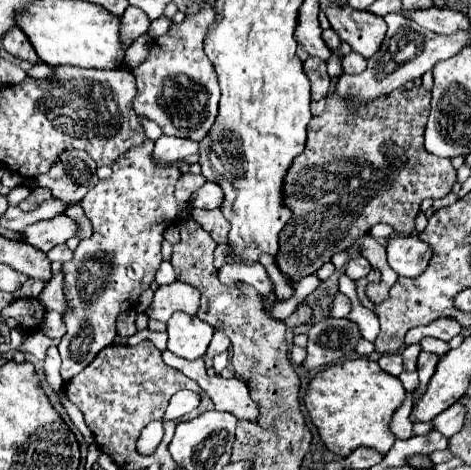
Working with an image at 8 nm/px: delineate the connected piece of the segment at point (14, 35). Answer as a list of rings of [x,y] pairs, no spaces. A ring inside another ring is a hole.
[[[9,29],[5,35],[3,35],[3,49],[17,57],[17,59],[23,59],[23,61],[29,61],[29,63],[39,63],[39,57],[35,53],[35,49],[29,45],[27,37],[21,33],[21,29]]]

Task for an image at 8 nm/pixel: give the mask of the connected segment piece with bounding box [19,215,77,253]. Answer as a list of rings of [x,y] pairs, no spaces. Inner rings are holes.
[[[65,215],[65,217],[55,217],[55,221],[39,221],[35,225],[29,225],[27,229],[23,229],[19,241],[27,243],[43,253],[49,253],[55,245],[65,243],[75,233],[77,233],[75,221],[71,221]]]

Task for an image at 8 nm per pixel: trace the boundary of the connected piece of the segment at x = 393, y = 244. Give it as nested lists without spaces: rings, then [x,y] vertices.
[[[395,235],[387,241],[387,263],[398,276],[415,278],[427,269],[433,257],[431,245],[413,235]]]

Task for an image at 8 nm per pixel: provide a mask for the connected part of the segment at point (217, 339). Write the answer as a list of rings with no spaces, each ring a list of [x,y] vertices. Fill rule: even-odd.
[[[215,329],[213,333],[213,339],[209,343],[209,349],[207,349],[207,357],[213,359],[217,353],[223,353],[229,349],[229,337],[221,331],[221,329]]]

